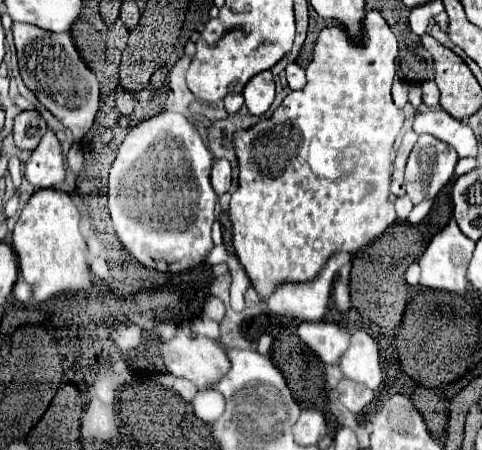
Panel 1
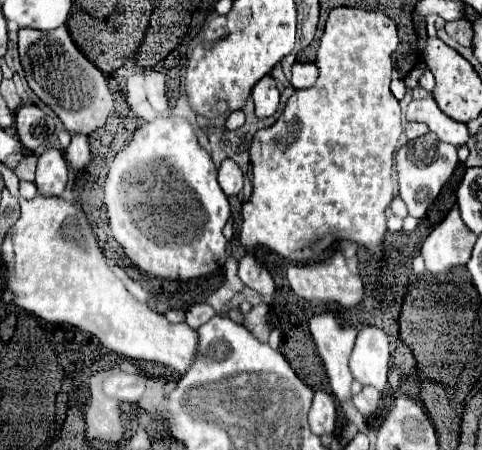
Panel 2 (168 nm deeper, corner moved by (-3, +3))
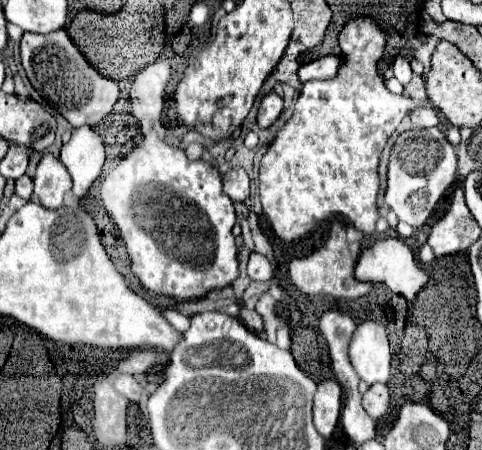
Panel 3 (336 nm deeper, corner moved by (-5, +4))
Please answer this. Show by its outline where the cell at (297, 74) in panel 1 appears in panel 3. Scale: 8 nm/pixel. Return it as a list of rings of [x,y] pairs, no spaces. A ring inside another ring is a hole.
[[[324,56],[324,58],[318,58],[314,62],[308,62],[304,64],[300,70],[298,70],[298,76],[302,82],[308,82],[308,80],[324,80],[324,78],[334,78],[338,74],[338,68],[340,68],[340,58],[338,56]]]

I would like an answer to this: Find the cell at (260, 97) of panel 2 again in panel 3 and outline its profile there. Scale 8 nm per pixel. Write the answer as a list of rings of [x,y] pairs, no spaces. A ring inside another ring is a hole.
[[[270,92],[262,98],[260,108],[258,108],[258,126],[260,128],[270,128],[276,118],[282,112],[282,98],[276,92]]]

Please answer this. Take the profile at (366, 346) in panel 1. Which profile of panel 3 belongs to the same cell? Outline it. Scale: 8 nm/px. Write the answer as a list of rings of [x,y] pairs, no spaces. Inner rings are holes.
[[[374,320],[360,322],[350,340],[350,362],[360,380],[380,382],[380,374],[390,372],[390,358],[386,328]]]

